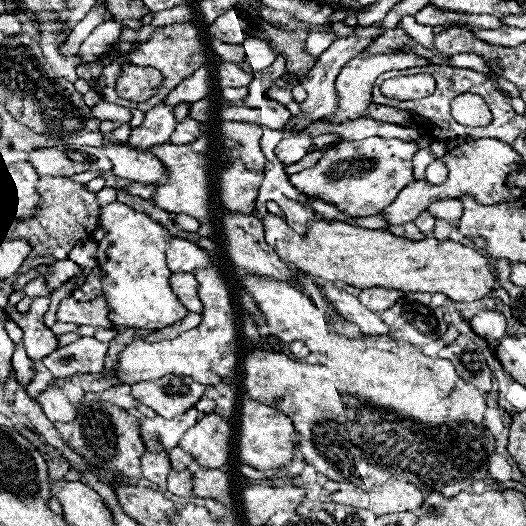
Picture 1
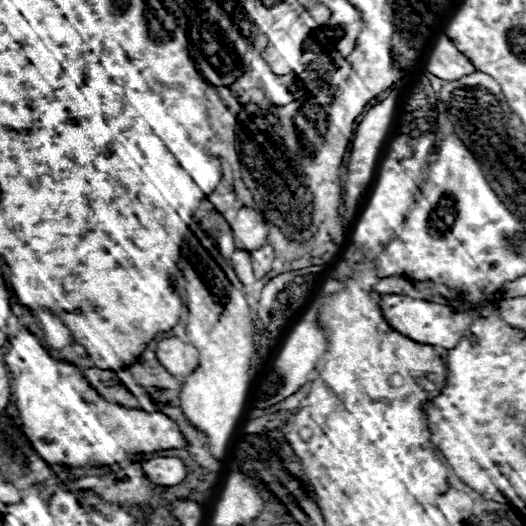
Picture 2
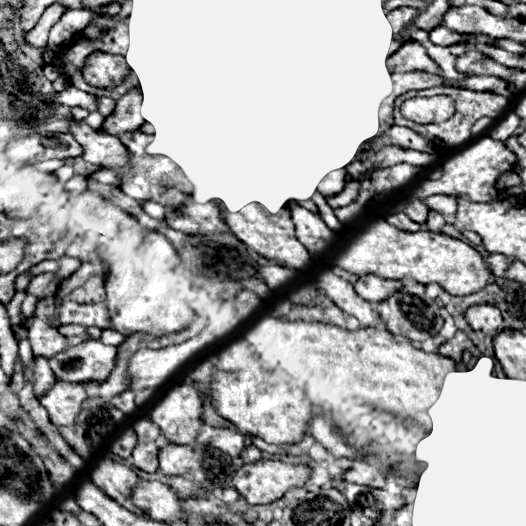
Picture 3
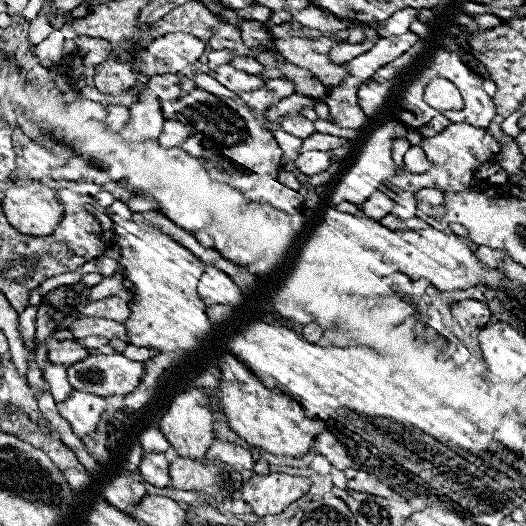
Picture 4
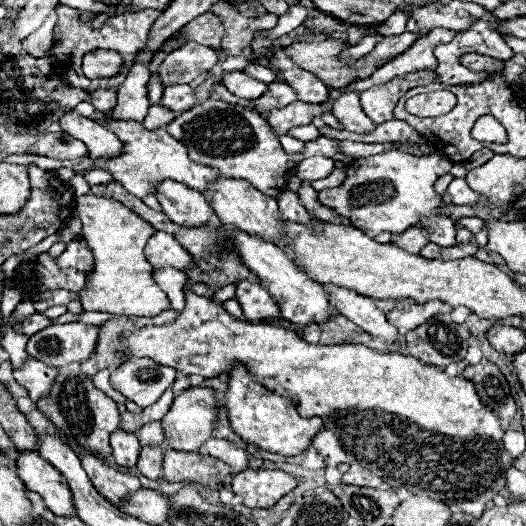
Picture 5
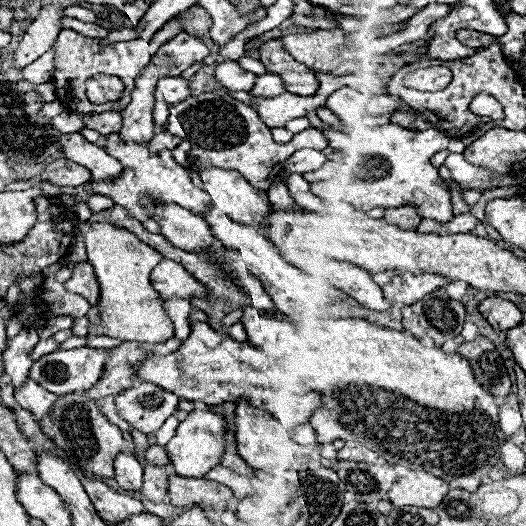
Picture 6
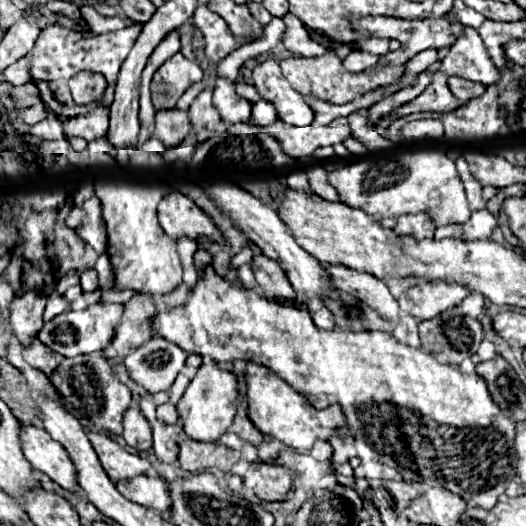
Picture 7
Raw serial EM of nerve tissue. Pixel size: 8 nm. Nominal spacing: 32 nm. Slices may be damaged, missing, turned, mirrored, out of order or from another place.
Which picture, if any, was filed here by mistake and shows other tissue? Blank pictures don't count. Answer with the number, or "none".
2

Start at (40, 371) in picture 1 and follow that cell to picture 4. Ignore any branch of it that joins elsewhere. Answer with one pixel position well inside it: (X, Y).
(56, 375)

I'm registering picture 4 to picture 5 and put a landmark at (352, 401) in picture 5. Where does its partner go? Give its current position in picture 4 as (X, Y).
(358, 406)

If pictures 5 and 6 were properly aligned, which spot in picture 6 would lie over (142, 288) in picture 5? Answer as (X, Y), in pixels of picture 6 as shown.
(146, 313)

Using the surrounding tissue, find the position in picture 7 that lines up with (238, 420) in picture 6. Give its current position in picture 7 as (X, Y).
(247, 379)

